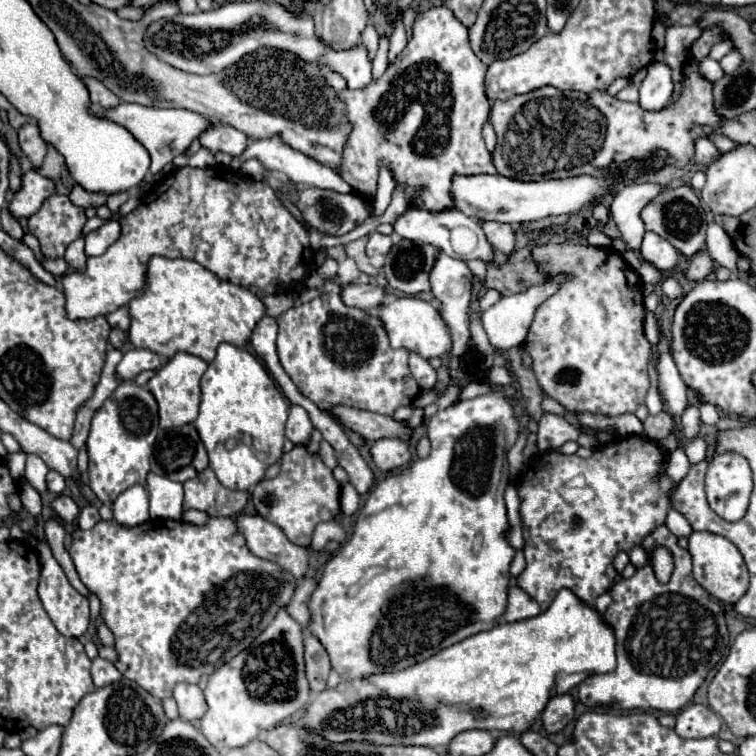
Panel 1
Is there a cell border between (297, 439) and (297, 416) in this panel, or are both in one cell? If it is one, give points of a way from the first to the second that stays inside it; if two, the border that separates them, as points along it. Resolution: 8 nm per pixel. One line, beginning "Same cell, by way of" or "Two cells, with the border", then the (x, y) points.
Same cell, by way of (304, 424)

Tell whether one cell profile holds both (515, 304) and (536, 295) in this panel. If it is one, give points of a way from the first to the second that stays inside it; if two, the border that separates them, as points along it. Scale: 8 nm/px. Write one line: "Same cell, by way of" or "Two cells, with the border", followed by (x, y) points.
Same cell, by way of (525, 305)

